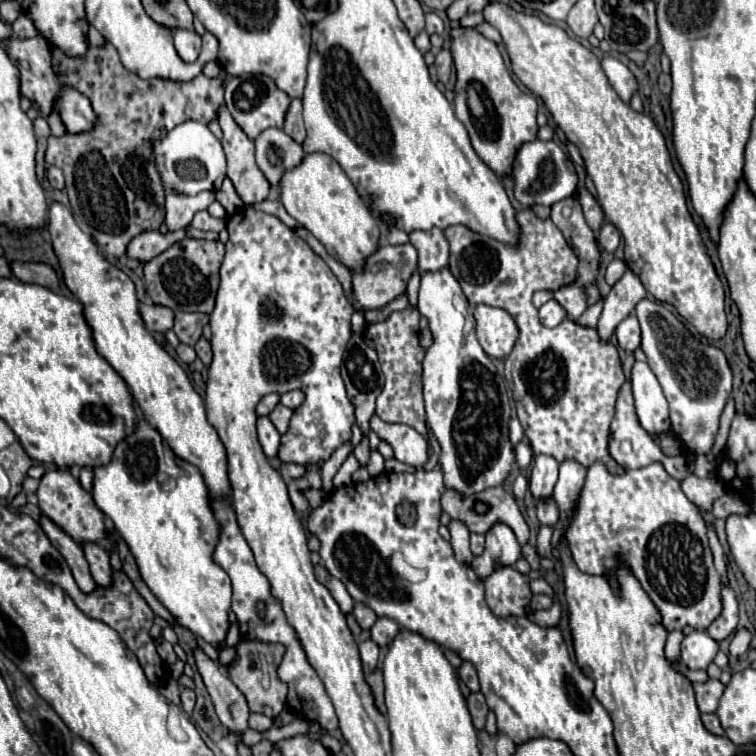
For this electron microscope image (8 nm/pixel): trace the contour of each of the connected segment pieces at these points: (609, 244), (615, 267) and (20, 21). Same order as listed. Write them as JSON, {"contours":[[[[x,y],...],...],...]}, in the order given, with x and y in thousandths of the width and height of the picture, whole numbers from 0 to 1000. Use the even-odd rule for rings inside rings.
{"contours":[[[[800,295],[790,308],[790,321],[795,324],[795,329],[813,335],[813,329],[819,327],[819,306],[813,303],[813,298]]],[[[811,343],[808,348],[806,348],[806,353],[803,353],[803,361],[800,361],[800,369],[803,369],[803,374],[807,378],[813,377],[819,369],[821,369],[821,364],[829,358],[829,353],[827,353],[827,345],[824,343]]],[[[36,20],[22,22],[22,28],[15,30],[15,38],[20,41],[20,46],[22,46],[25,52],[38,52],[38,49],[46,49],[46,46],[49,46],[49,38],[46,38],[44,28],[41,28]]]]}

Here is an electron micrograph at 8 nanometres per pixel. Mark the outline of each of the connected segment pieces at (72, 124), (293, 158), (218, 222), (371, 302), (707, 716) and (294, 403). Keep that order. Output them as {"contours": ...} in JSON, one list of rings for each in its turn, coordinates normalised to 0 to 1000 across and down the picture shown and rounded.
{"contours":[[[[81,118],[75,147],[89,168],[89,176],[115,176],[128,165],[128,152],[123,149],[118,131],[102,118]]],[[[351,171],[340,184],[340,218],[353,234],[353,239],[366,247],[374,229],[393,221],[403,202],[398,192],[393,192],[374,171]]],[[[263,279],[263,284],[258,284],[255,290],[255,300],[258,303],[269,303],[269,306],[292,306],[298,303],[300,298],[300,287],[295,290],[287,290],[287,287],[279,287],[274,279]]],[[[507,321],[501,327],[501,332],[485,345],[483,358],[464,361],[467,364],[467,390],[464,390],[467,406],[472,411],[509,406],[515,398],[525,396],[528,390],[533,390],[538,385],[538,374],[552,356],[554,356],[552,353],[552,332],[544,321],[533,321],[533,324]]],[[[930,943],[927,951],[930,951],[930,959],[933,959],[935,967],[940,967],[946,972],[959,972],[959,967],[956,967],[956,962],[951,956],[951,948],[946,943]]],[[[388,515],[388,517],[380,517],[372,522],[372,533],[380,536],[382,541],[393,541],[398,533],[401,533],[401,520],[396,515]]]]}

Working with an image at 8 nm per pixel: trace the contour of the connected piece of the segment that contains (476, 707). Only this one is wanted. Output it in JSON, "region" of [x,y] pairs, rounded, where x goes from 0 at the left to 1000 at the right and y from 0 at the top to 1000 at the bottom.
{"region":[[[620,917],[620,922],[618,922],[618,935],[620,935],[623,951],[626,951],[626,962],[636,967],[636,964],[642,962],[642,948],[644,948],[644,943],[647,943],[647,935],[644,935],[644,930],[642,930],[639,917]]]}

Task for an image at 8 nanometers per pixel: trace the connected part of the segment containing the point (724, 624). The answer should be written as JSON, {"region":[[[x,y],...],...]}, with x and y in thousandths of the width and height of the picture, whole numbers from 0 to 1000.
{"region":[[[956,774],[954,780],[955,787],[955,806],[954,813],[940,824],[935,831],[935,836],[940,844],[952,849],[967,840],[975,832],[975,792],[972,784],[967,782],[964,774]]]}

